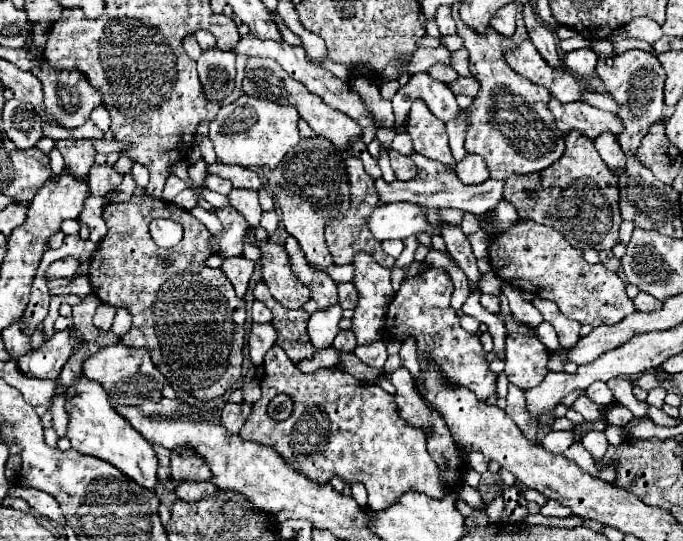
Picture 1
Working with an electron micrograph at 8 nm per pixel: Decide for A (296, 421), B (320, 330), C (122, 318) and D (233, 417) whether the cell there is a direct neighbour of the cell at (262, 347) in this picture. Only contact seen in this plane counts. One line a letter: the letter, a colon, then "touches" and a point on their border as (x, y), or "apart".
A: touches (266, 353)
B: apart
C: apart
D: apart

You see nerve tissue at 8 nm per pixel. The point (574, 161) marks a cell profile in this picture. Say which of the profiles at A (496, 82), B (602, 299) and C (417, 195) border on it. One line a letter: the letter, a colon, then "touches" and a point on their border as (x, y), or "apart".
A: touches (546, 167)
B: touches (556, 230)
C: touches (502, 190)

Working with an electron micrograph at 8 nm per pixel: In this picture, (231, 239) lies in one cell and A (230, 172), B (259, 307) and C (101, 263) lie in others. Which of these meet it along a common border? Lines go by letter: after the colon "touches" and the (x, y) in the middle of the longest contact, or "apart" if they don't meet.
A: apart
B: apart
C: touches (208, 245)

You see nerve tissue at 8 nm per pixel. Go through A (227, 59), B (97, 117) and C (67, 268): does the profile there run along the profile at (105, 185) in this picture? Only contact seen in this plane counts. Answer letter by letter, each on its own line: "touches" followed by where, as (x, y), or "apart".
A: apart
B: apart
C: apart

